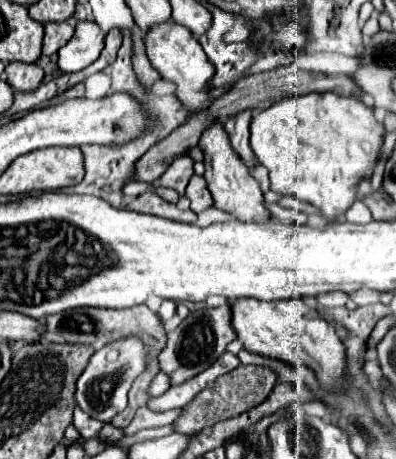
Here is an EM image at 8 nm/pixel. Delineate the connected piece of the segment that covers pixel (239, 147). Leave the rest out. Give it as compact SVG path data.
M240 112L232 118L226 120L224 128L228 132L228 138L230 138L230 144L232 144L232 150L240 156L240 160L244 164L248 162L254 162L254 152L250 150L250 118L252 118L252 112Z

